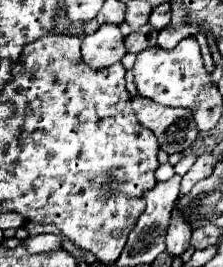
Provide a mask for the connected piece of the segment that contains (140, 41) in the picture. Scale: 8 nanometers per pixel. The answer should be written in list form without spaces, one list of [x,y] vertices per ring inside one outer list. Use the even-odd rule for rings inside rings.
[[[146,24],[146,34],[142,34],[142,32],[134,32],[134,34],[128,34],[128,36],[124,38],[126,52],[138,54],[138,52],[142,52],[144,48],[156,46],[156,36],[158,36],[158,30]]]

